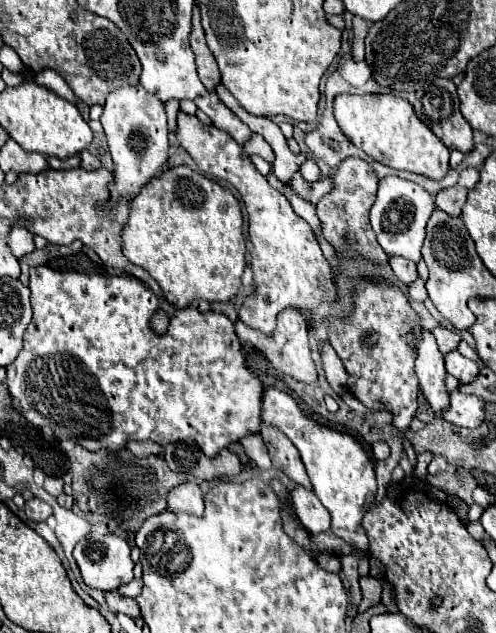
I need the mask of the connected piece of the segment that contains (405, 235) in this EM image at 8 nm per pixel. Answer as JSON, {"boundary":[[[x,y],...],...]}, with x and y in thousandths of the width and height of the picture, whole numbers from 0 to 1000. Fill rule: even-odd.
{"boundary":[[[774,280],[762,289],[762,302],[758,302],[758,318],[746,330],[746,355],[758,368],[758,378],[766,384],[766,390],[782,400],[782,403],[806,403],[819,406],[835,415],[843,415],[851,409],[851,384],[859,374],[859,352],[867,346],[867,340],[875,336],[879,324],[871,318],[871,311],[839,289],[806,283],[806,280]]]}

